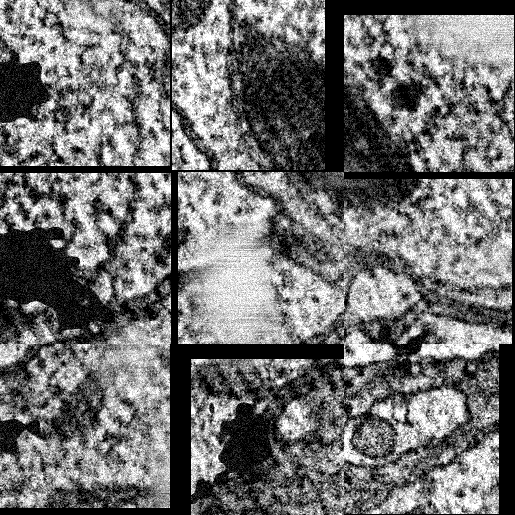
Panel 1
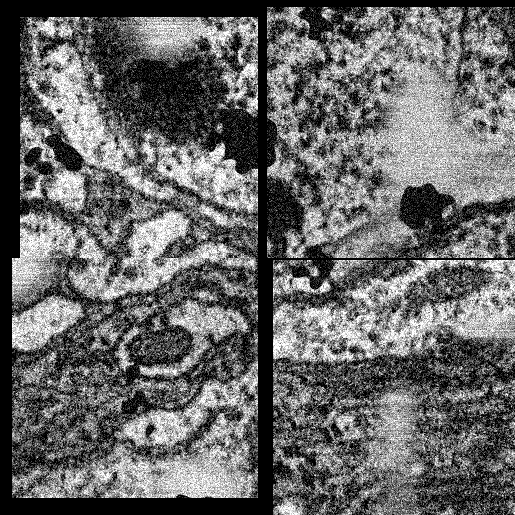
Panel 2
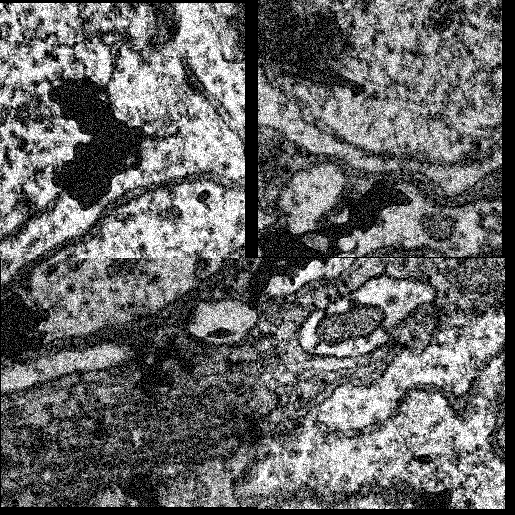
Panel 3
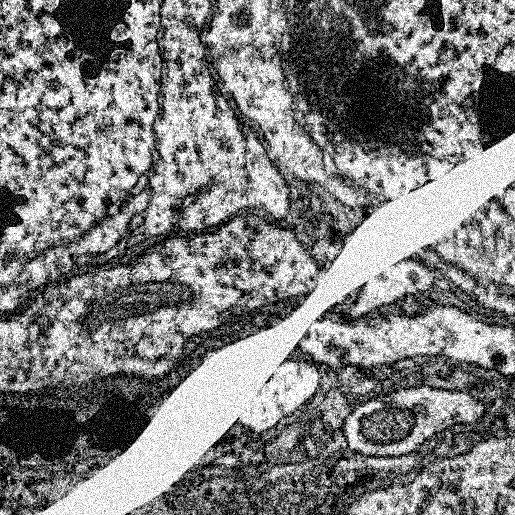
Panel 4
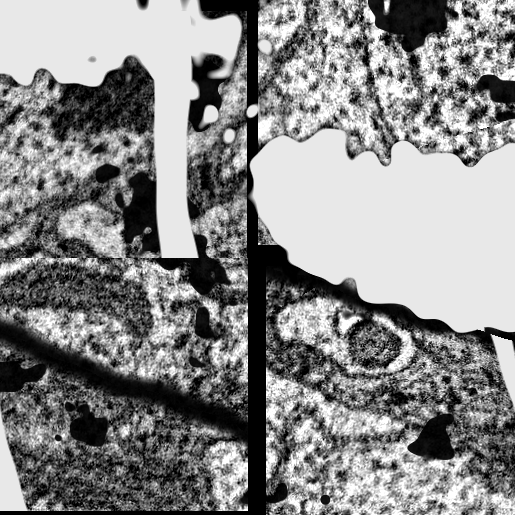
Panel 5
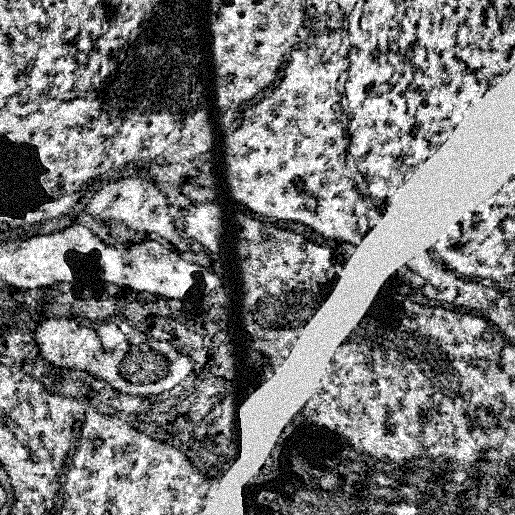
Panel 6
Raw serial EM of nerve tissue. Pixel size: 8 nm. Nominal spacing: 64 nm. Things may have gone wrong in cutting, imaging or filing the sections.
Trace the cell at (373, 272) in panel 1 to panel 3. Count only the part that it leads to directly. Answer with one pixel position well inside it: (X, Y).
(310, 195)

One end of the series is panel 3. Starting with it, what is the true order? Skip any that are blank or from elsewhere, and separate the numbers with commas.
3, 2, 4, 5, 6, 1

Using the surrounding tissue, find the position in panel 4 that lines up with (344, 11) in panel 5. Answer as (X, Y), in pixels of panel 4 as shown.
(179, 65)

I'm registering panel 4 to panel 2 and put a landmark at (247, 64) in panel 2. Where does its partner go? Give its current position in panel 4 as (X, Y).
(454, 82)

